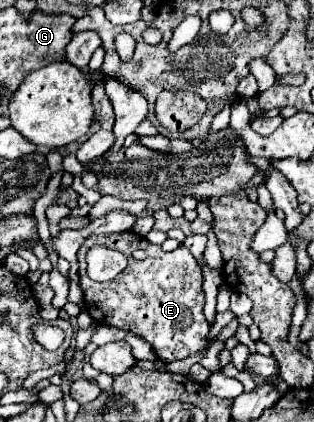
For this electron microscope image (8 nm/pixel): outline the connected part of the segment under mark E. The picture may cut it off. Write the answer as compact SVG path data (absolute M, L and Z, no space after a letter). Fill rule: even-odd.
M134 232L122 234L100 234L90 236L78 250L80 262L80 286L84 290L84 302L88 304L88 314L98 324L108 324L134 332L136 336L148 340L156 356L164 362L174 362L188 358L208 346L210 324L204 318L204 290L202 290L202 272L196 258L186 246L176 248L174 252L164 252L160 246L150 244L146 238L136 236ZM92 244L104 244L116 248L128 258L128 266L120 272L118 278L110 282L92 282L86 274L86 252ZM144 248L148 258L138 262L132 258L132 252Z

